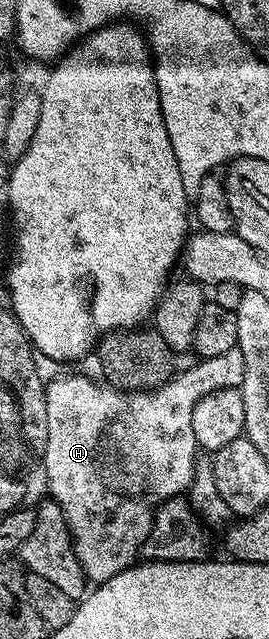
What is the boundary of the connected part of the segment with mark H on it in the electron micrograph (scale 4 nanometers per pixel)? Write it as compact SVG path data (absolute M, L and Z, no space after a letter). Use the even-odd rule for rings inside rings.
M237 348L222 356L196 360L189 370L173 373L156 390L117 390L80 372L65 373L47 383L42 465L48 477L48 494L64 513L64 522L72 535L72 550L89 583L110 580L141 557L140 549L152 534L156 509L159 506L161 509L171 498L183 495L196 474L198 447L192 431L194 406L210 392L238 388L243 379L244 361Z

